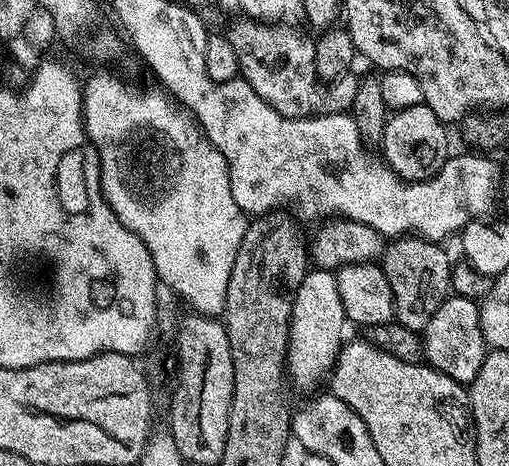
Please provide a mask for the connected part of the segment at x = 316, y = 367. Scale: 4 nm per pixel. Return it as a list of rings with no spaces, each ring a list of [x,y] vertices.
[[[317,268],[307,271],[292,303],[291,326],[288,331],[287,371],[295,387],[297,385],[304,390],[312,388],[331,373],[337,354],[344,344],[344,326],[347,324],[335,273]]]

